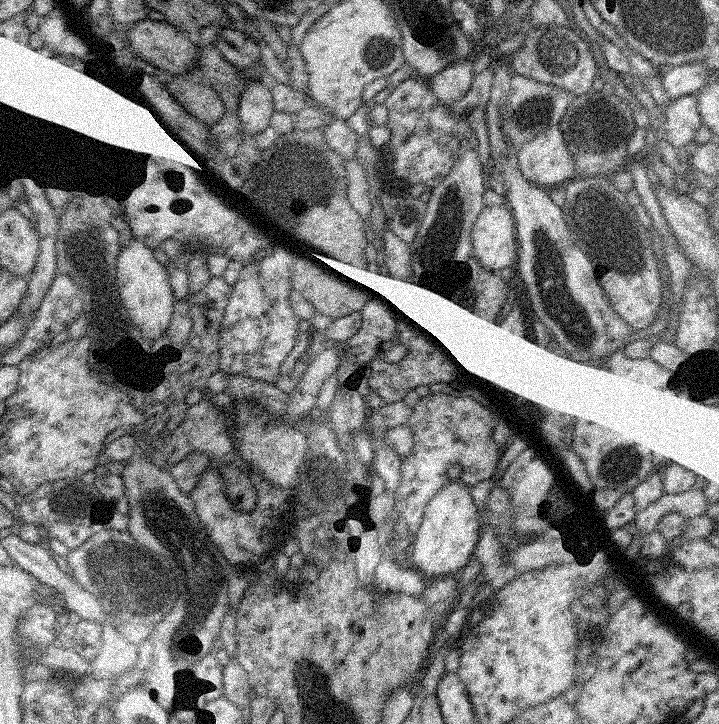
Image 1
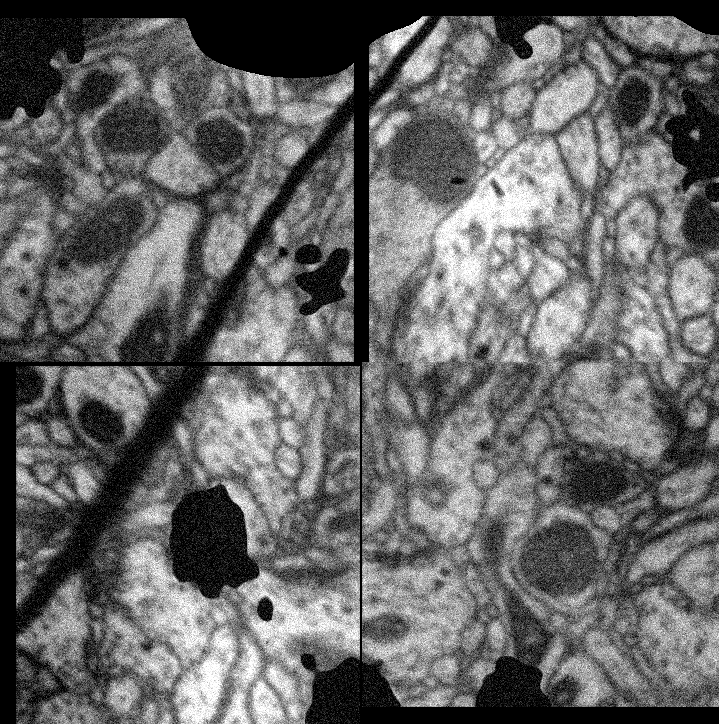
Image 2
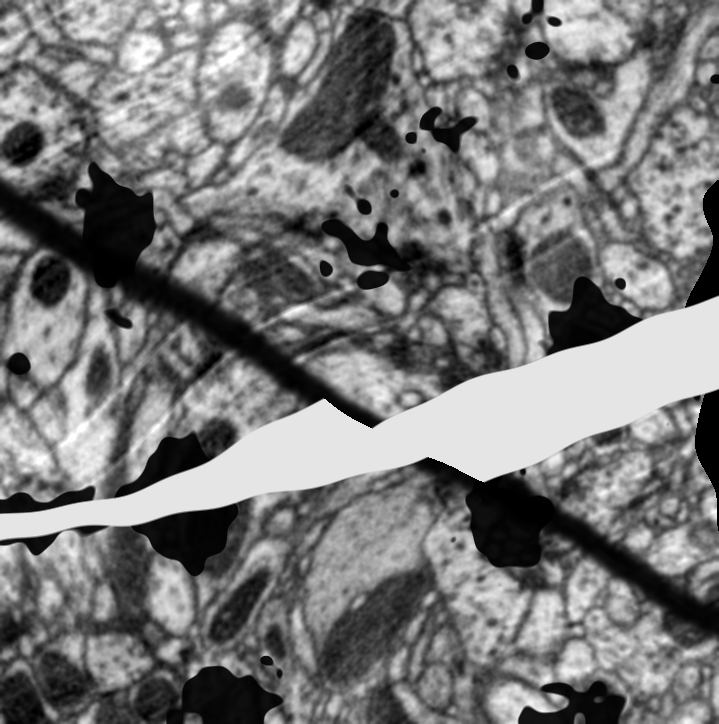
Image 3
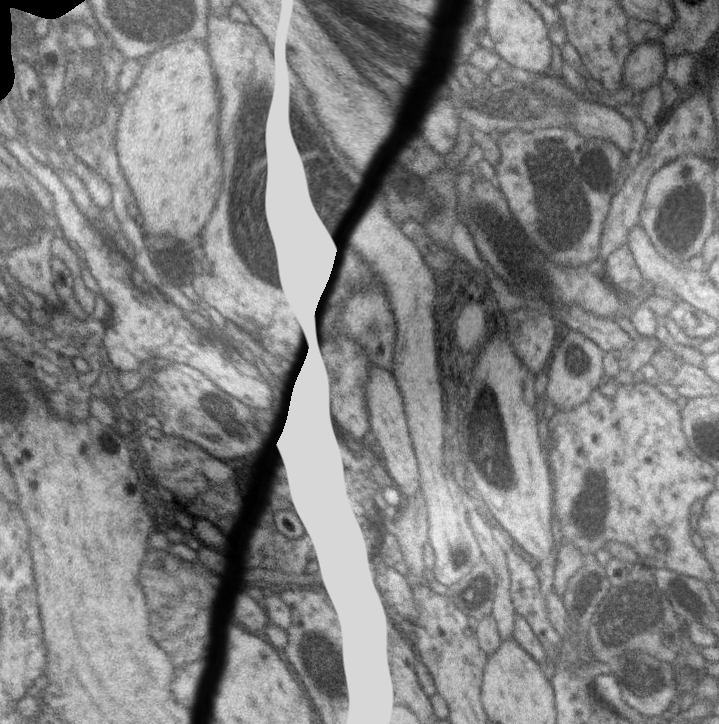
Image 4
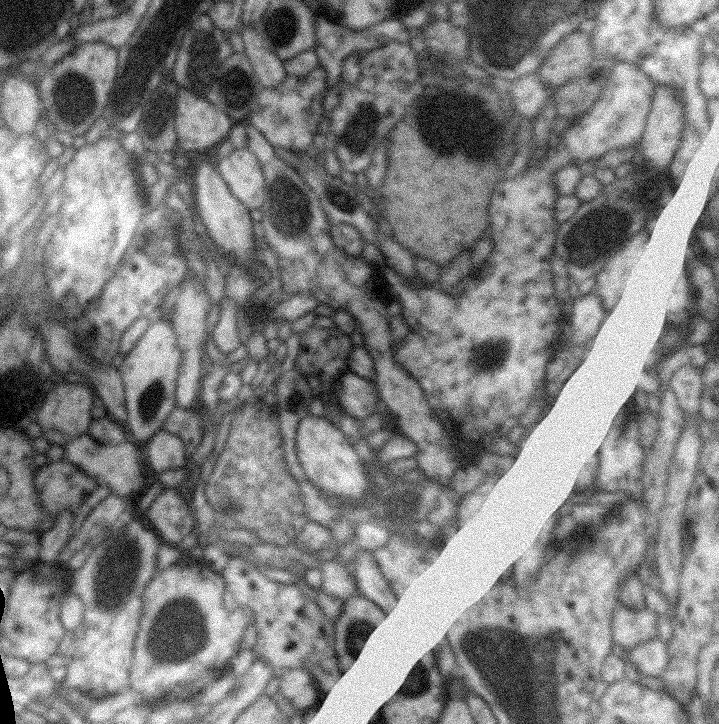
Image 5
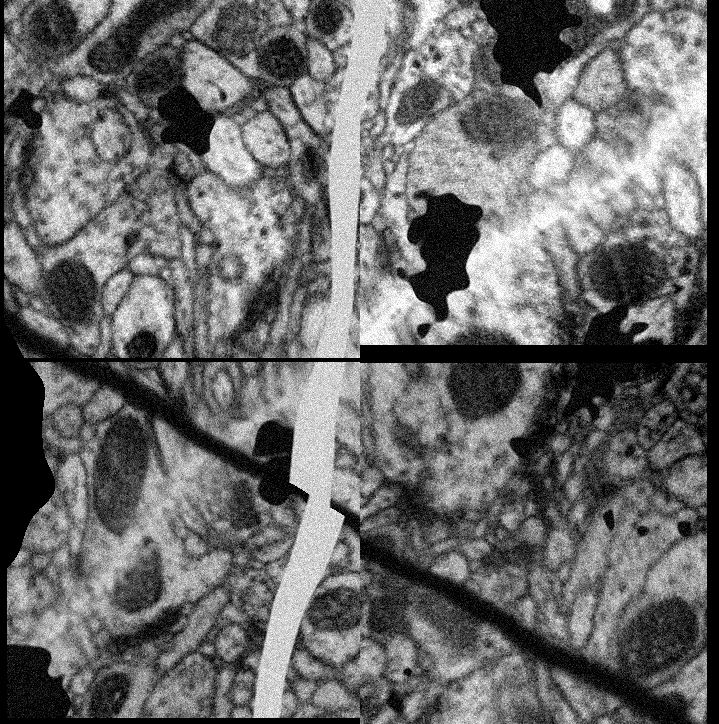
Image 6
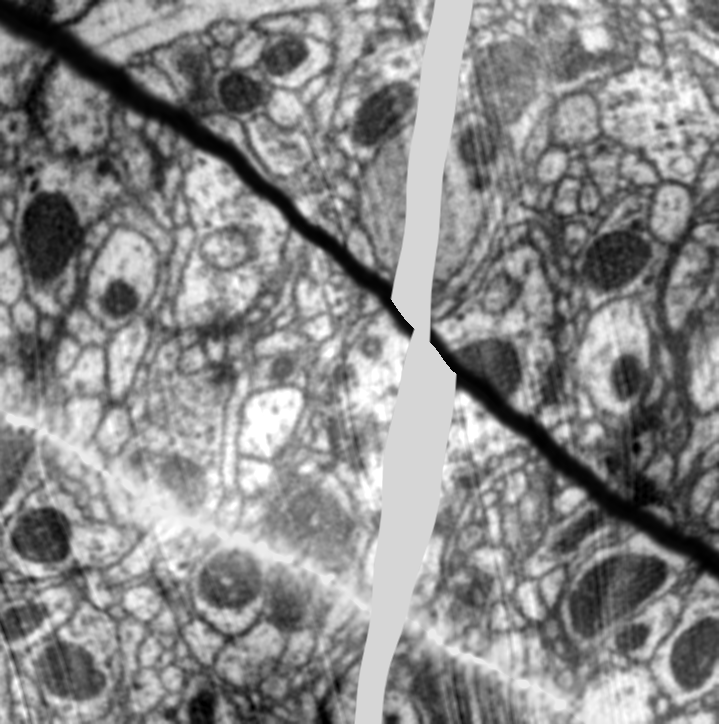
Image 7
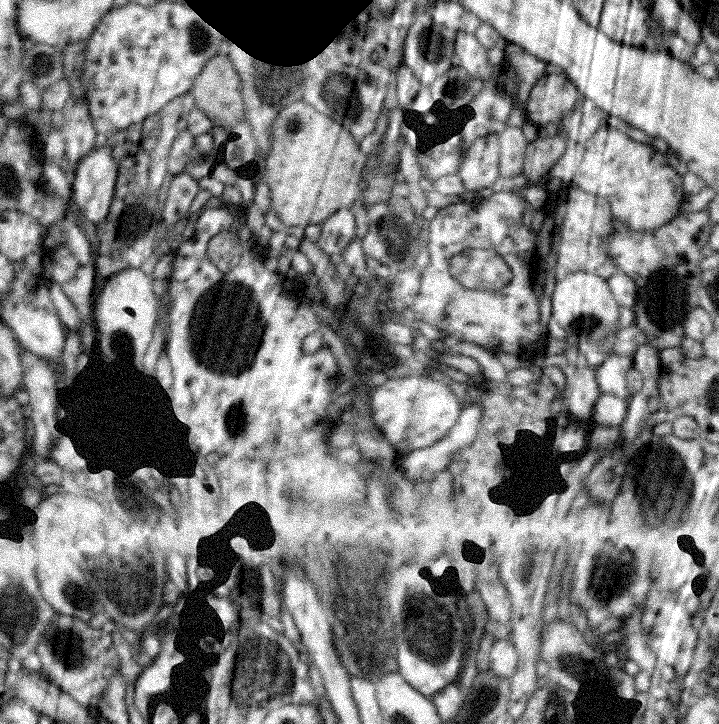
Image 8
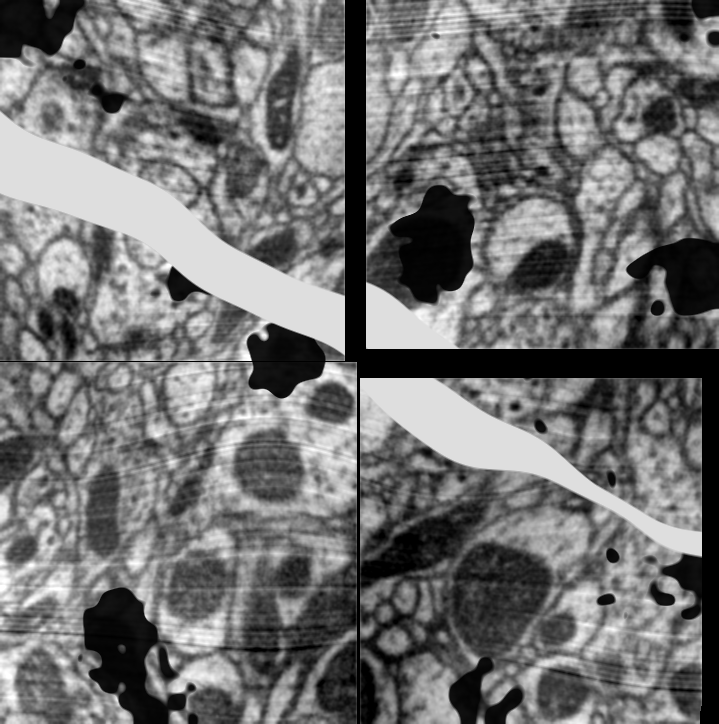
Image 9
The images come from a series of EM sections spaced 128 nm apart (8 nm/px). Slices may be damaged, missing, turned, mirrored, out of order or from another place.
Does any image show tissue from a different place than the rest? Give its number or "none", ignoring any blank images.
4

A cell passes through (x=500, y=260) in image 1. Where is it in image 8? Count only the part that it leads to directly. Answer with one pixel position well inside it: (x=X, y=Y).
(x=480, y=168)

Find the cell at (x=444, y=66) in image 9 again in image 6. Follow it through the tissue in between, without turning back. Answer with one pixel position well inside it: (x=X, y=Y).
(x=601, y=85)

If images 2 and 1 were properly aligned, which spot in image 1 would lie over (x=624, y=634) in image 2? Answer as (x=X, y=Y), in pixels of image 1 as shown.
(x=68, y=655)

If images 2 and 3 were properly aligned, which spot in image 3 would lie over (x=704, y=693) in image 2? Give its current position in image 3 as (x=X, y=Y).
(x=715, y=137)

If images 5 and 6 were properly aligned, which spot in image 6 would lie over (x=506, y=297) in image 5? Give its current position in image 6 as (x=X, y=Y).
(x=499, y=306)

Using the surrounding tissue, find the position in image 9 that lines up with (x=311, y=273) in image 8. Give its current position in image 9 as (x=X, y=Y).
(x=306, y=227)

